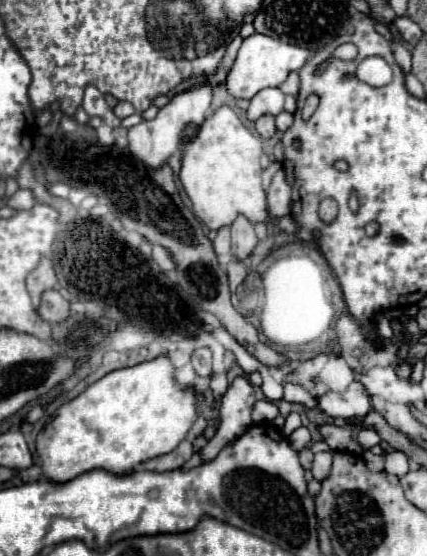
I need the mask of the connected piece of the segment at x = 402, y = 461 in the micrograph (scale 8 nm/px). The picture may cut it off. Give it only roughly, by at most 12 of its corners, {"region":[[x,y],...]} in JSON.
{"region":[[402,451],[386,453],[386,473],[408,473],[408,457]]}

